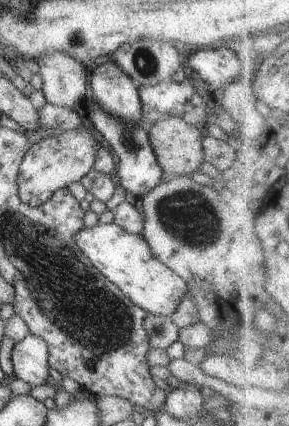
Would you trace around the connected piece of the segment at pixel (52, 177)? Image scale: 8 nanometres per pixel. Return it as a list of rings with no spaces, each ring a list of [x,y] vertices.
[[[84,120],[83,127],[76,131],[57,131],[51,137],[40,139],[37,143],[30,145],[20,163],[17,176],[17,189],[22,202],[31,207],[38,207],[44,204],[58,189],[67,188],[69,184],[80,181],[85,174],[88,174],[93,169],[94,160],[96,160],[95,141],[97,142],[97,140],[92,136],[93,134],[94,130]]]

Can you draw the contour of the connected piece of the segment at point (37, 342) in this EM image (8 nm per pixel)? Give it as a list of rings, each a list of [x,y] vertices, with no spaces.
[[[29,332],[13,346],[11,361],[14,378],[32,384],[32,388],[46,384],[50,376],[48,373],[49,350],[43,338]]]

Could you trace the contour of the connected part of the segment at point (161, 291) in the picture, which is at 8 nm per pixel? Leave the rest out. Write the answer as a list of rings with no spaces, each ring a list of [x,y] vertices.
[[[114,223],[84,226],[74,235],[74,242],[100,274],[147,313],[168,317],[189,293],[186,281],[153,255],[143,236],[126,232]]]

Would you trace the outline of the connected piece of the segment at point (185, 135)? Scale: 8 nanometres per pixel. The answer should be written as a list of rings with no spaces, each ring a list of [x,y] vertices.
[[[166,117],[146,129],[164,174],[190,176],[205,161],[202,134],[184,119]]]

